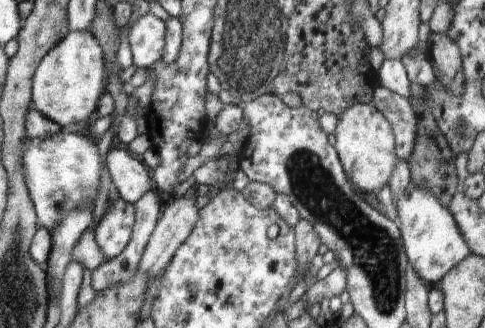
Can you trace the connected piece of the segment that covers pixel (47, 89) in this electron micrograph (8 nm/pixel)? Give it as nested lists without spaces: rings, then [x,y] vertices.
[[[88,29],[69,31],[36,68],[31,86],[32,104],[40,114],[62,128],[80,120],[91,121],[105,92],[104,63],[102,47]]]

